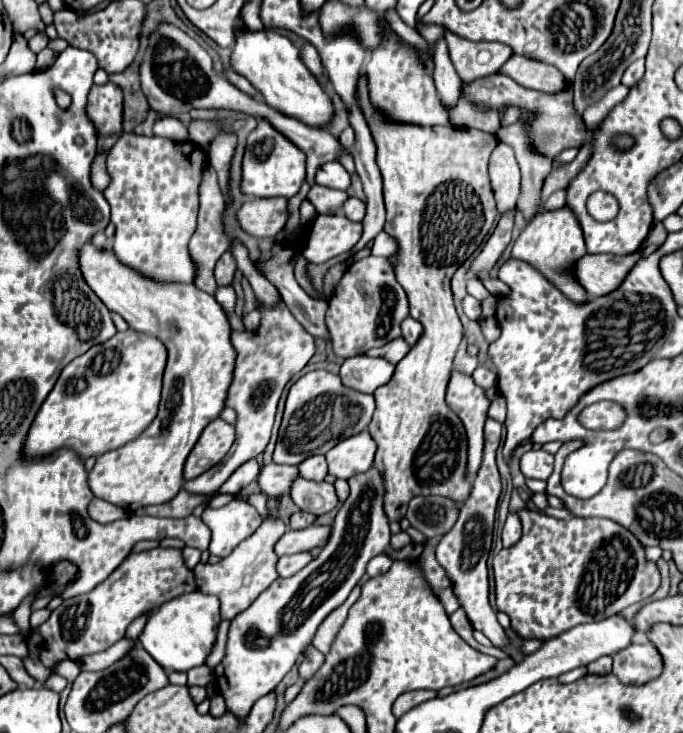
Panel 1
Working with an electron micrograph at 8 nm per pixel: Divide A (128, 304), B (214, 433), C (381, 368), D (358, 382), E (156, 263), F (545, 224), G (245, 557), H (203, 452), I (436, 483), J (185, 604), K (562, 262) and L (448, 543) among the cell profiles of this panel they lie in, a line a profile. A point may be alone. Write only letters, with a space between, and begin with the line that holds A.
A
B H
C D
E
F K
G
I
J
L

